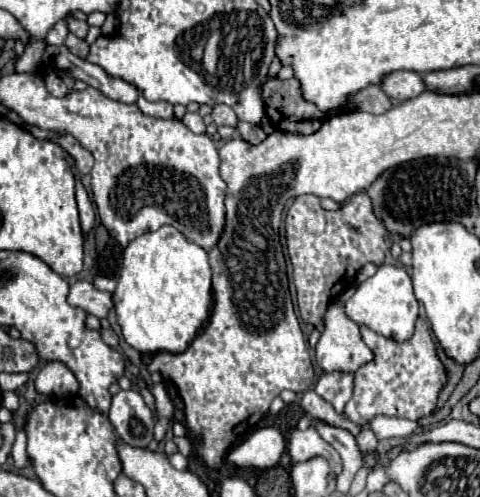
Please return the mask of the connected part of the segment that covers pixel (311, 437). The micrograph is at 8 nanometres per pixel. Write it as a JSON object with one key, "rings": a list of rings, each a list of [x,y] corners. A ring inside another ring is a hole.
{"rings":[[[309,427],[307,431],[295,429],[291,433],[289,455],[297,463],[313,459],[313,457],[325,457],[335,473],[341,471],[341,457],[339,457],[339,453],[327,441],[323,441],[321,435],[313,427]]]}

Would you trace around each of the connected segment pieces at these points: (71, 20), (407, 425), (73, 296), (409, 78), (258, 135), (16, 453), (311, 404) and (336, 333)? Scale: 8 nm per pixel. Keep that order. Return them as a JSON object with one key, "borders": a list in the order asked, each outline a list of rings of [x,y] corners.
{"borders":[[[[67,15],[67,17],[65,17],[65,21],[67,21],[67,27],[69,27],[69,33],[77,35],[79,39],[85,39],[87,29],[89,29],[89,25],[87,25],[85,21],[79,21],[79,19],[75,19],[73,15]]],[[[377,416],[375,417],[375,435],[379,439],[387,437],[409,437],[419,429],[415,421],[401,419],[401,417]]],[[[77,281],[75,285],[71,285],[67,301],[69,301],[69,305],[79,307],[85,313],[91,313],[91,315],[95,315],[99,319],[107,317],[109,309],[113,307],[111,293],[97,291],[89,281]]],[[[393,71],[387,73],[379,87],[395,101],[407,101],[425,91],[425,85],[421,81],[421,75],[415,71]]],[[[239,121],[239,125],[237,125],[237,131],[239,131],[239,135],[241,135],[249,145],[259,145],[259,143],[265,141],[265,137],[267,137],[261,127],[251,127],[249,123],[241,123],[241,121]]],[[[19,429],[17,433],[17,439],[13,443],[13,449],[11,449],[11,455],[15,459],[15,465],[17,467],[27,467],[27,437],[23,435],[23,429]]],[[[305,391],[303,399],[301,399],[301,407],[313,419],[323,419],[325,423],[331,423],[331,425],[337,425],[343,429],[347,427],[347,423],[343,419],[339,419],[339,415],[335,415],[335,411],[331,411],[331,405],[323,403],[323,399],[319,399],[319,395],[315,395],[315,391]]],[[[347,289],[337,303],[331,303],[327,313],[325,313],[325,327],[323,333],[315,345],[315,361],[317,365],[325,371],[325,373],[355,373],[361,365],[369,363],[373,359],[373,351],[363,343],[361,335],[359,335],[359,325],[353,323],[351,319],[347,319],[347,315],[343,315],[343,303],[347,297],[353,295],[355,289]]]]}

